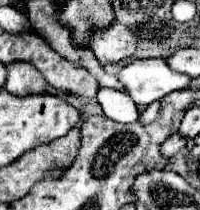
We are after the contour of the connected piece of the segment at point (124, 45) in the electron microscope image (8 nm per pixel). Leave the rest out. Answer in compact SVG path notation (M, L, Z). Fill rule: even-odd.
M113 22L107 28L93 28L91 38L83 48L91 50L101 66L117 64L133 56L137 36L129 30L129 26Z

